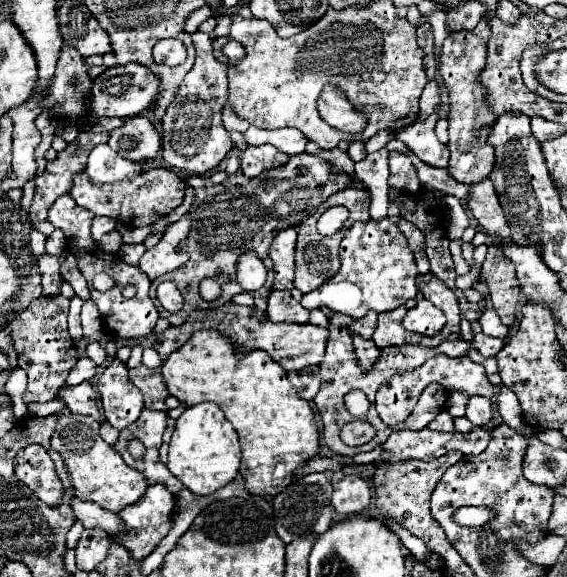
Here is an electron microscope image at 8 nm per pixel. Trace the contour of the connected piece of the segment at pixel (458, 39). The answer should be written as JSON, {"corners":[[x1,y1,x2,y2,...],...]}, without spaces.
{"corners":[[486,16,480,18,478,26,474,30,460,30,452,32,442,46,440,54,440,76,444,80,444,86,448,88,448,150,450,150,450,162,448,162,448,172,452,178,458,182,470,184,470,182,480,182,484,180,494,166,494,148,486,142,492,126,494,126,494,114,490,112,486,104,486,90,478,82,480,70,484,68,486,62,486,44,490,38,490,22,486,22]]}

